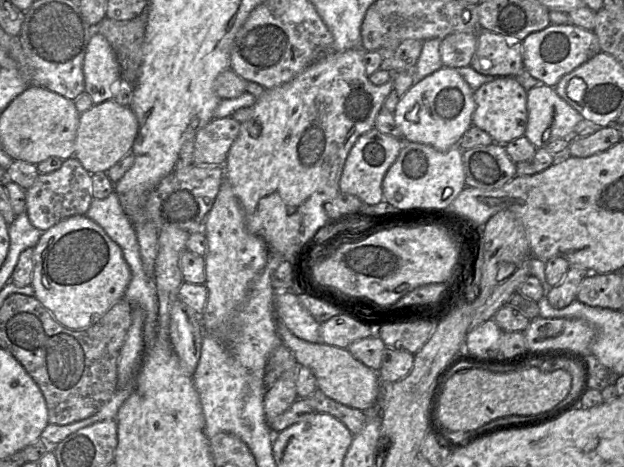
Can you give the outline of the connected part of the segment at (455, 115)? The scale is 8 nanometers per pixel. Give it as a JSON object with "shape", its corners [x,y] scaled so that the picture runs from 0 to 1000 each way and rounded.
{"shape":[[[708,143],[665,176],[641,212],[630,240],[647,304],[681,308],[715,325],[734,310],[756,268],[760,195],[728,146]]]}

